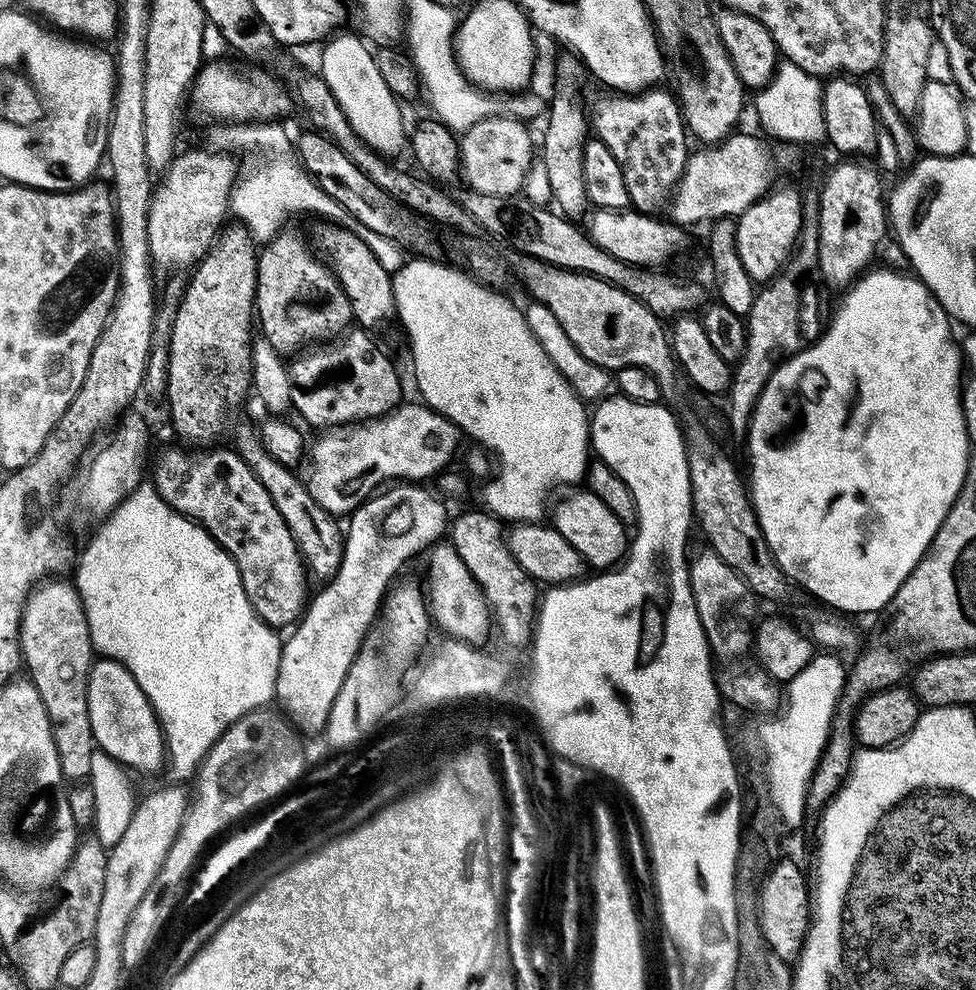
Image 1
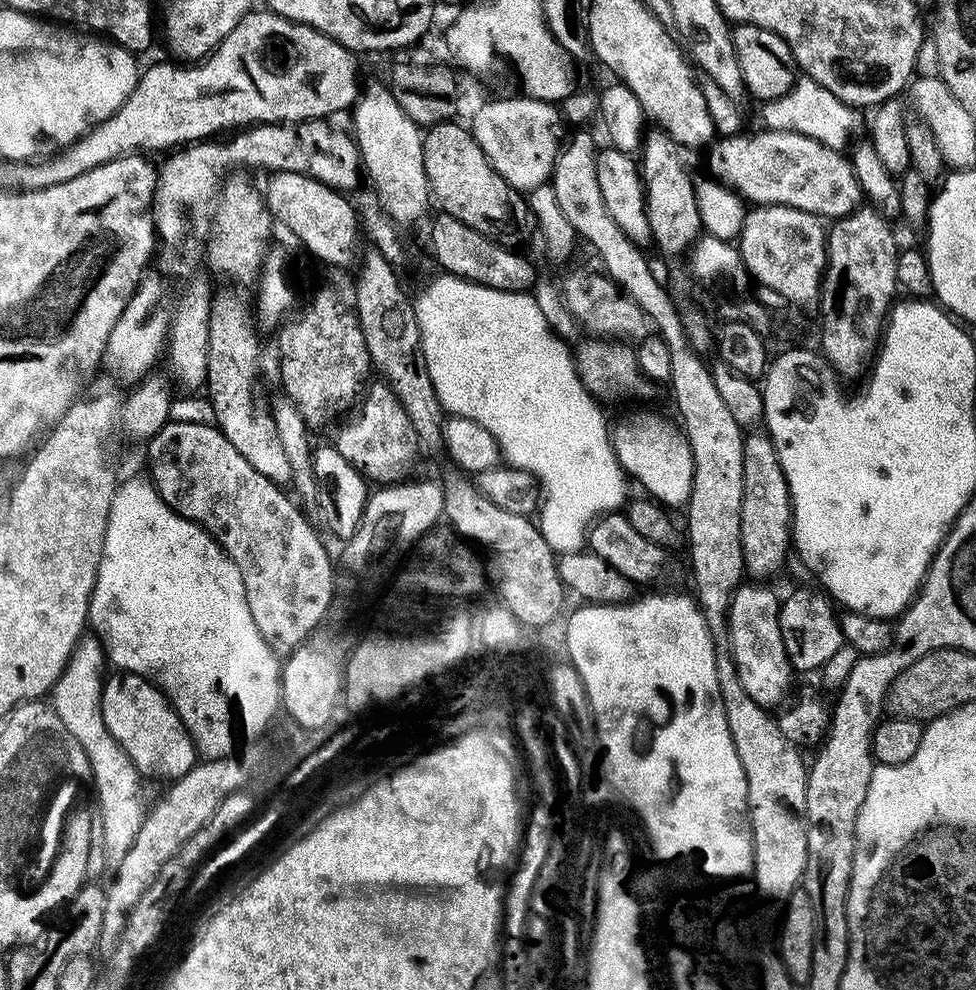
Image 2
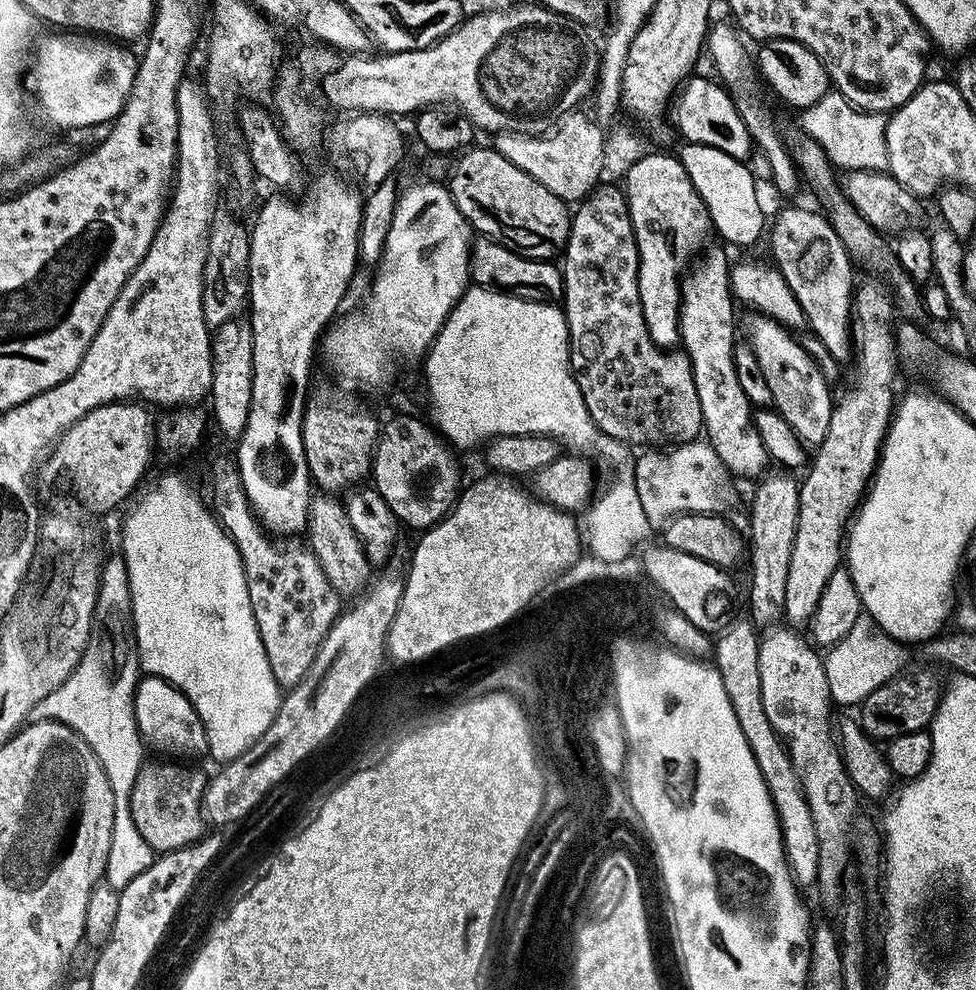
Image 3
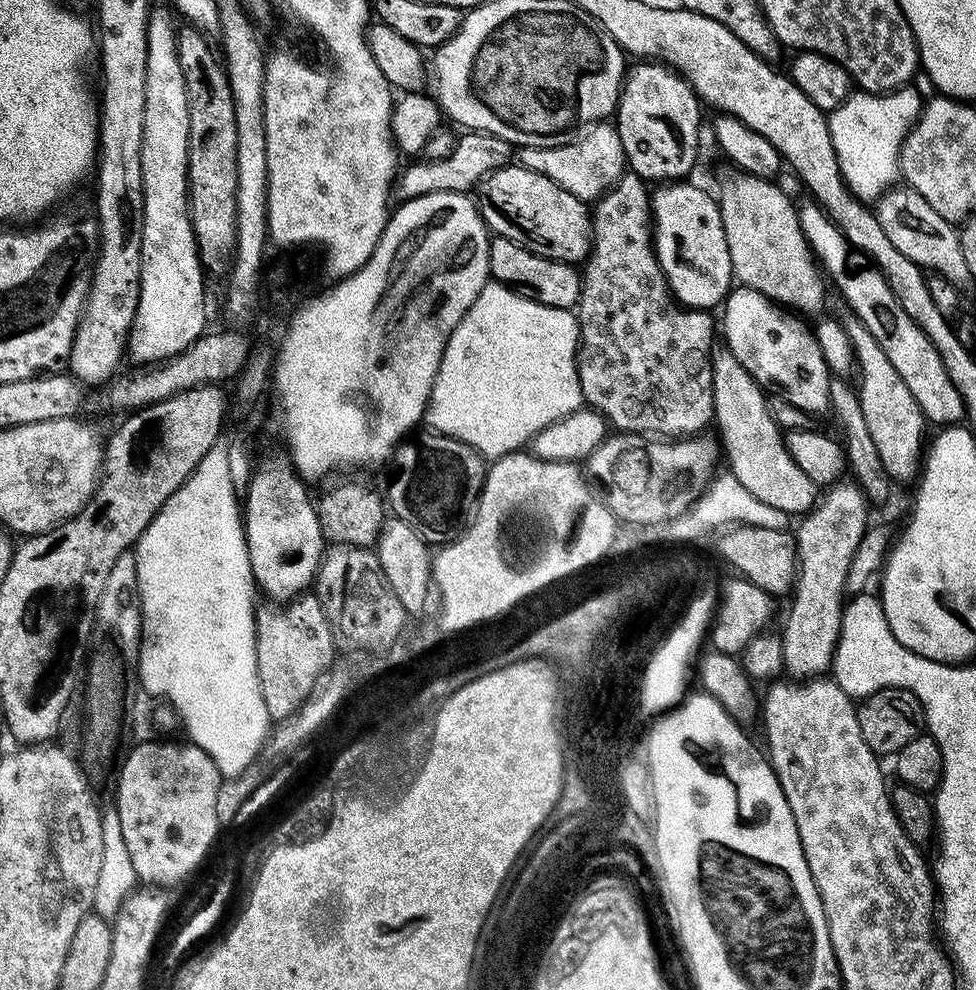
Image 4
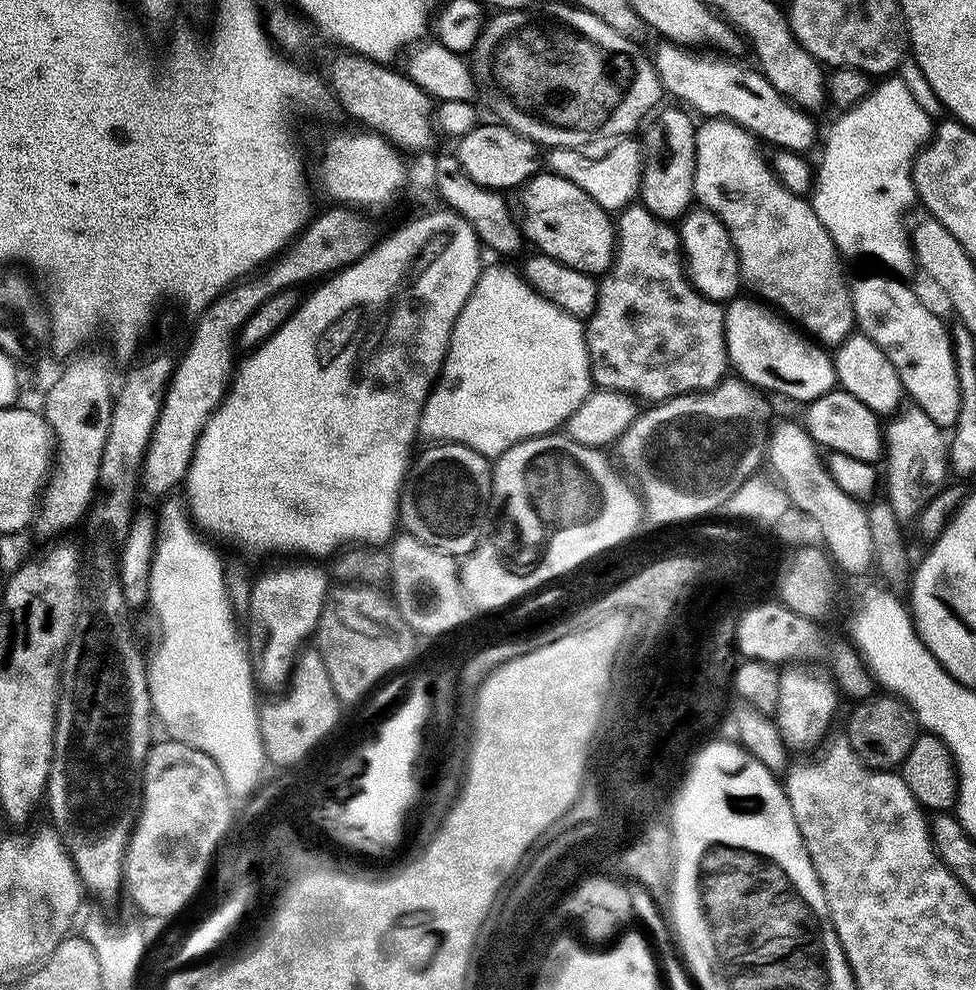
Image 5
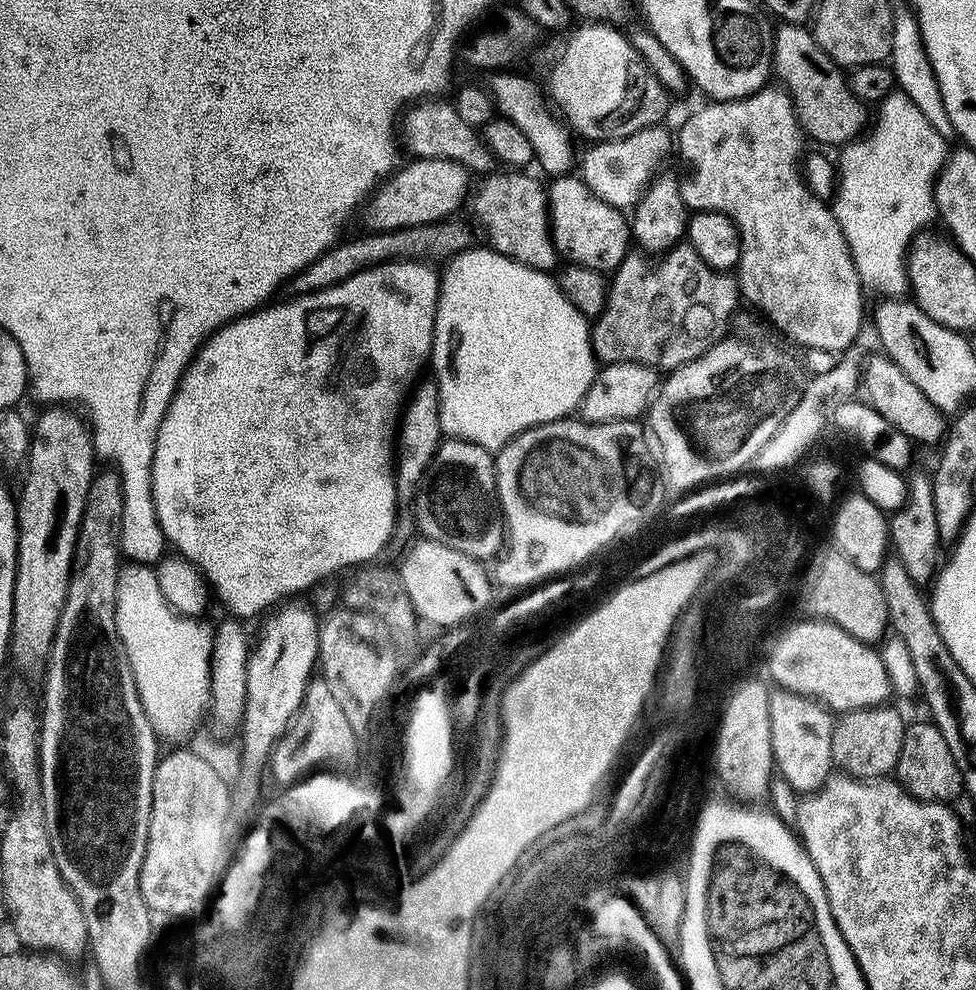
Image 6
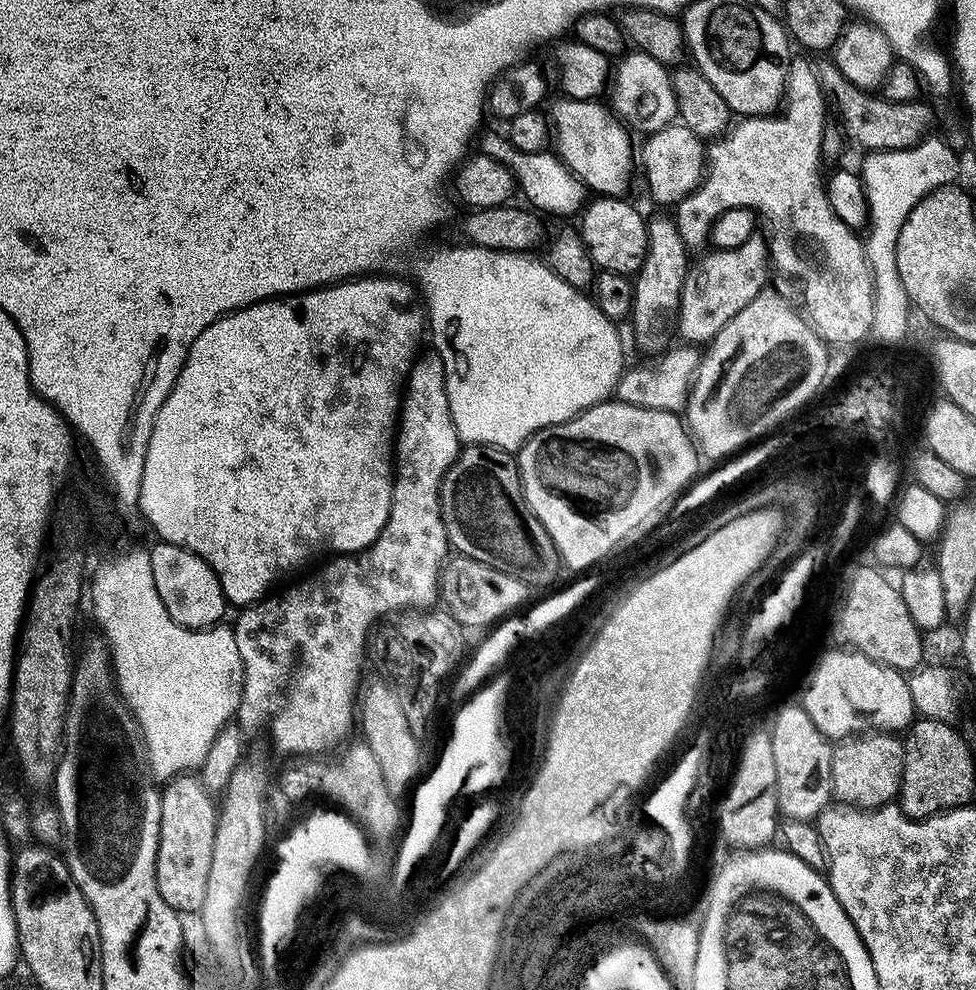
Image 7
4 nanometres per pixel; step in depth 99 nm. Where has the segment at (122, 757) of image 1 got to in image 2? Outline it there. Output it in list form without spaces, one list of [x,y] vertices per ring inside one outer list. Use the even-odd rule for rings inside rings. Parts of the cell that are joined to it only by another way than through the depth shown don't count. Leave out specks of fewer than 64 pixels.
[[[132,673],[114,675],[105,681],[100,700],[103,722],[134,762],[141,777],[177,780],[187,774],[197,764],[198,753],[171,700],[144,676]]]

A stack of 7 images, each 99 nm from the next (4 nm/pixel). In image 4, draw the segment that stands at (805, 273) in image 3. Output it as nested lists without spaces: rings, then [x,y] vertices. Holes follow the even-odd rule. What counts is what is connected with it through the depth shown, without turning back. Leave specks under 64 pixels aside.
[[[857,318],[850,319],[846,324],[849,342],[855,352],[855,363],[860,370],[860,384],[858,393],[861,402],[862,415],[866,420],[866,427],[870,438],[877,447],[878,457],[882,466],[892,480],[915,481],[922,472],[922,461],[926,455],[926,436],[924,440],[924,411],[918,406],[914,394],[910,394],[910,386],[902,382],[902,374],[890,366],[890,358],[882,354],[882,346],[874,342],[873,334]]]

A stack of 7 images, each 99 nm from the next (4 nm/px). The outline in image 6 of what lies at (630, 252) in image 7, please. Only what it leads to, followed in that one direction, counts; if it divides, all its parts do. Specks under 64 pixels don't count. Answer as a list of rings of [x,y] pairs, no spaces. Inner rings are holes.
[[[575,175],[555,177],[547,185],[551,227],[559,255],[569,256],[573,265],[593,268],[605,274],[615,273],[616,267],[630,251],[630,220],[621,209],[598,198],[583,179]]]

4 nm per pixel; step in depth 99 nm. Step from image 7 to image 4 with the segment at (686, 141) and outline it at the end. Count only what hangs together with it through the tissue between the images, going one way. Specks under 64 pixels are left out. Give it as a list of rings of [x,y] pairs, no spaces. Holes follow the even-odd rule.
[[[596,122],[589,128],[592,129],[585,136],[580,136],[569,144],[558,142],[549,148],[520,148],[519,163],[538,174],[546,174],[546,178],[558,182],[558,186],[570,190],[574,198],[595,202],[620,181],[626,171],[626,161],[622,138],[611,123]]]

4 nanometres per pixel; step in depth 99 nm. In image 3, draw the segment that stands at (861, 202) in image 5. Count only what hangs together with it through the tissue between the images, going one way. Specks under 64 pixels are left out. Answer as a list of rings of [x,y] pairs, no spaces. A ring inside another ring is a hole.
[[[830,90],[814,106],[799,113],[803,131],[824,147],[829,160],[840,170],[869,169],[884,170],[888,167],[886,154],[886,123],[883,115],[862,112],[853,108],[852,103],[841,92]]]

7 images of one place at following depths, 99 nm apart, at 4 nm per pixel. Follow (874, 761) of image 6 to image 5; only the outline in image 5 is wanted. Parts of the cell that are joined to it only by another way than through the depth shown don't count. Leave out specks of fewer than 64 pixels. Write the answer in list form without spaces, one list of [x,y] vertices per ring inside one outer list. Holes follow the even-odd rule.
[[[873,695],[859,703],[861,705],[853,712],[848,722],[846,735],[852,749],[869,768],[892,770],[903,764],[906,754],[910,754],[910,746],[914,746],[918,735],[918,725],[916,715],[899,696],[879,695]]]

